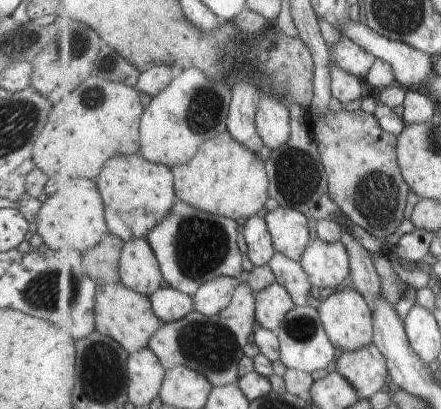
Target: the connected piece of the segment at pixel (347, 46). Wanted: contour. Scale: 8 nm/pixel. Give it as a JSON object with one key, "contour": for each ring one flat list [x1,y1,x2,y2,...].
{"contour":[[342,36,332,49,335,63,349,73,368,78,379,58,348,36]]}

